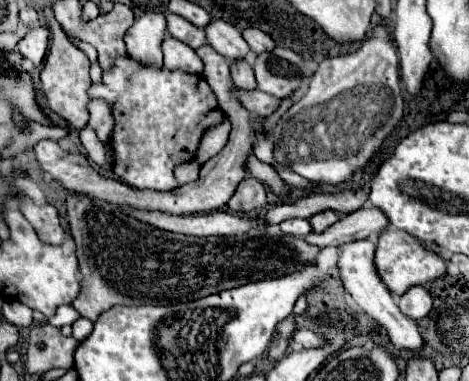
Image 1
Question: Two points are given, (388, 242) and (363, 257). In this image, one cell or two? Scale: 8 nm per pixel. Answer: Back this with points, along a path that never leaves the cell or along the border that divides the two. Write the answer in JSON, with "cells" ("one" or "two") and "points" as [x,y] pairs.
{"cells":"two","points":[[375,240],[375,268],[380,274],[383,284],[386,284],[391,294],[397,298]]}

